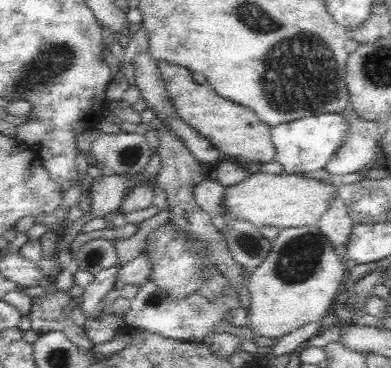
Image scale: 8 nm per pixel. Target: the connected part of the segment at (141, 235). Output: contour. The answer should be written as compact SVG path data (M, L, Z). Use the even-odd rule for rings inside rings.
M165 209L155 216L145 219L138 224L137 230L133 236L127 239L118 239L116 242L117 258L123 262L129 262L135 257L141 255L148 248L149 234L155 232L157 228L169 218L169 211Z

